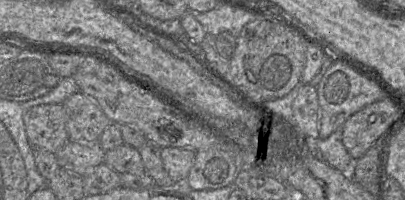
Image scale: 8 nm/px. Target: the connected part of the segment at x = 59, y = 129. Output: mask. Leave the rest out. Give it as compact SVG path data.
M45 104L25 109L23 122L32 148L55 154L69 141L66 111L62 104Z

